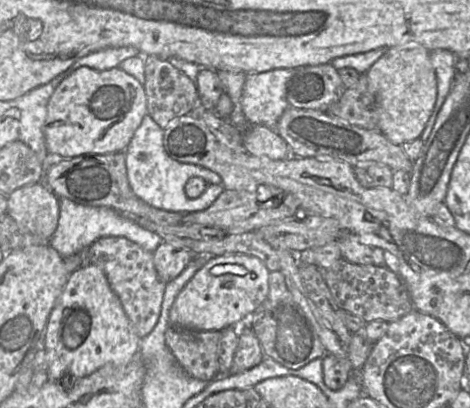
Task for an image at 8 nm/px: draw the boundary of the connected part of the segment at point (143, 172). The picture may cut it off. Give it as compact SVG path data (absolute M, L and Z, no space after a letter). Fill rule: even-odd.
M146 114L124 151L131 190L146 204L164 211L188 214L207 209L224 191L222 179L205 167L180 163L169 157L164 149L163 136L164 129ZM192 177L200 177L208 184L205 191L195 199L185 194L185 185Z

